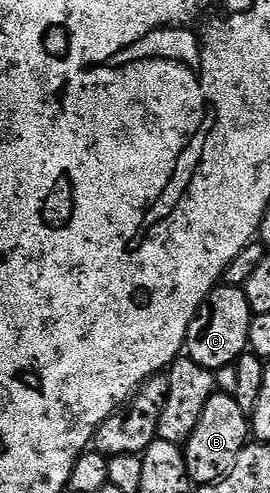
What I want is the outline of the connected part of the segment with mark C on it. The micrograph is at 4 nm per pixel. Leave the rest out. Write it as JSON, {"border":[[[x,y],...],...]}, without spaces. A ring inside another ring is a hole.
{"border":[[[218,285],[209,292],[209,296],[199,306],[197,316],[193,316],[193,320],[187,329],[187,344],[185,347],[186,357],[191,358],[197,364],[201,364],[201,368],[222,372],[223,369],[234,367],[242,354],[248,353],[249,347],[249,328],[252,320],[251,305],[247,299],[246,289],[242,286],[225,286]]]}

